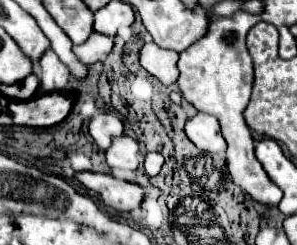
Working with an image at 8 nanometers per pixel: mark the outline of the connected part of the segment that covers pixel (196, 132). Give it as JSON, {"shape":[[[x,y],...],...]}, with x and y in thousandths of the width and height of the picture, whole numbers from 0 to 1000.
{"shape":[[[667,453],[620,518],[633,567],[687,624],[747,624],[761,616],[761,576],[741,551],[734,486],[707,461]]]}

